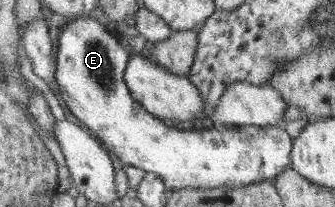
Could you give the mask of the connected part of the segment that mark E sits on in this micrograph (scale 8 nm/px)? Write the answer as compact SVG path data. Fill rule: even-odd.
M90 16L74 18L59 33L56 79L60 85L61 97L72 115L96 133L103 145L113 151L125 165L155 173L164 180L165 186L171 191L202 187L232 189L258 181L275 181L276 177L291 165L294 141L283 124L266 127L197 125L188 131L182 126L168 127L162 118L148 112L134 99L124 78L133 53L125 42L118 41L112 34L111 27L104 27L98 19Z

